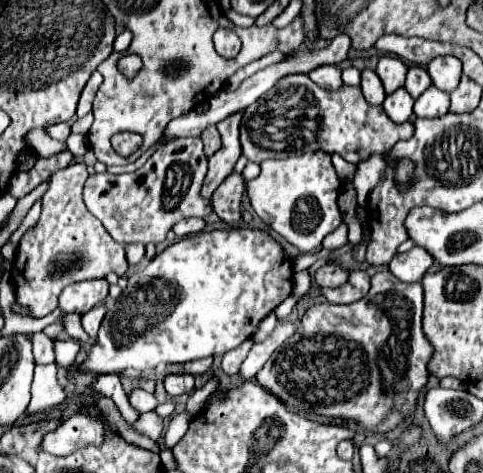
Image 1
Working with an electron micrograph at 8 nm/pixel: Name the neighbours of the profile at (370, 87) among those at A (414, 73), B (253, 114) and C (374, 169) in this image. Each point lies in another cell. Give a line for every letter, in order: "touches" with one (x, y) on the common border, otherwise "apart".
A: apart
B: touches (365, 98)
C: apart

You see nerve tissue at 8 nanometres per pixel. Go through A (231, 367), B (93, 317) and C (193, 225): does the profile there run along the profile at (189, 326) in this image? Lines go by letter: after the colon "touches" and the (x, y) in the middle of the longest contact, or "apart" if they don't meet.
A: touches (237, 346)
B: touches (100, 325)
C: touches (190, 235)

